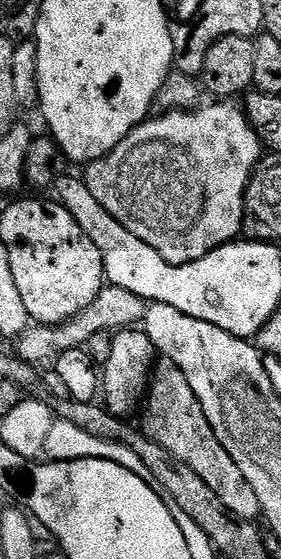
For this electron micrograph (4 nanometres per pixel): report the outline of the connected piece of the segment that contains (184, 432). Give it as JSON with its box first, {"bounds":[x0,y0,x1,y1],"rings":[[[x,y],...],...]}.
{"bounds":[142,357,262,521],"rings":[[[160,357],[155,360],[148,385],[146,402],[142,407],[144,424],[142,430],[148,438],[152,439],[166,453],[170,453],[182,465],[190,465],[210,489],[214,489],[214,494],[218,496],[218,501],[226,505],[226,509],[231,515],[238,519],[256,521],[261,518],[262,512],[258,493],[250,489],[250,481],[242,477],[242,469],[234,465],[234,457],[222,449],[222,441],[210,429],[210,421],[206,421],[206,413],[202,413],[202,405],[198,405],[198,397],[194,397],[194,389],[190,389],[190,381],[186,381],[186,373],[174,365],[174,361]]]}

